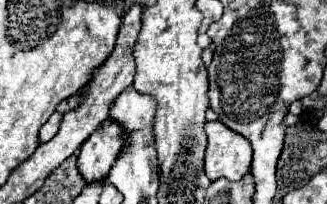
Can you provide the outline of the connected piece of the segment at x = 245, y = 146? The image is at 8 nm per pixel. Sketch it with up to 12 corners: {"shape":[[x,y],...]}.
{"shape":[[220,120],[206,122],[210,180],[240,180],[252,146]]}

